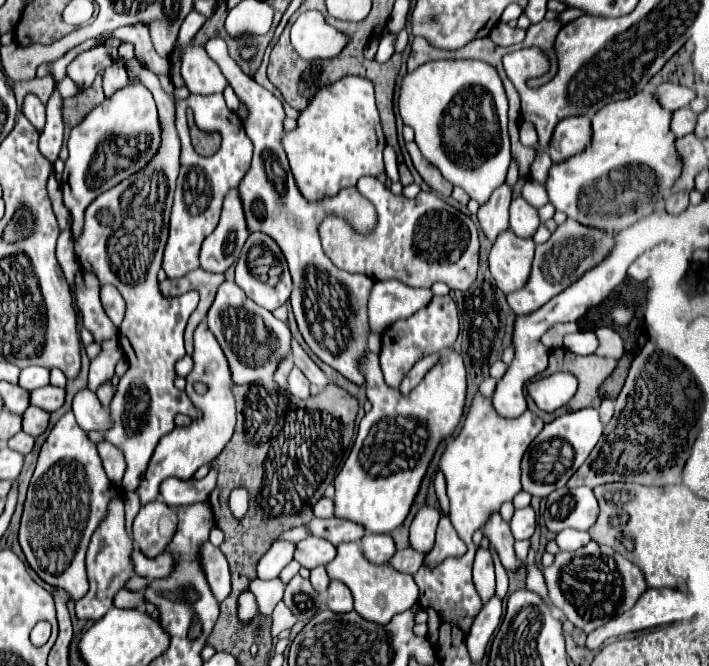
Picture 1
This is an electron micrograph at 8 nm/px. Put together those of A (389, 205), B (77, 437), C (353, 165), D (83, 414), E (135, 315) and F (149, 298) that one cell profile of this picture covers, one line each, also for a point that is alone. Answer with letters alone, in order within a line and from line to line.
A
B
C
D
E F

